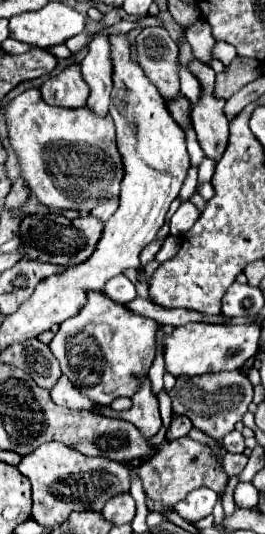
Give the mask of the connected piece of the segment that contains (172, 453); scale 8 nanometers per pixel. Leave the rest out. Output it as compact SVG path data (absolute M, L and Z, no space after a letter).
M181 437L181 439L169 441L169 443L167 441L161 443L155 449L155 455L151 457L151 461L147 461L139 467L133 467L133 469L139 473L139 477L143 481L145 495L153 497L153 501L161 503L161 505L175 505L181 499L185 499L189 495L189 491L199 489L199 487L209 487L221 495L229 481L229 475L223 471L223 465L213 455L213 451L209 447L193 441L191 437Z

